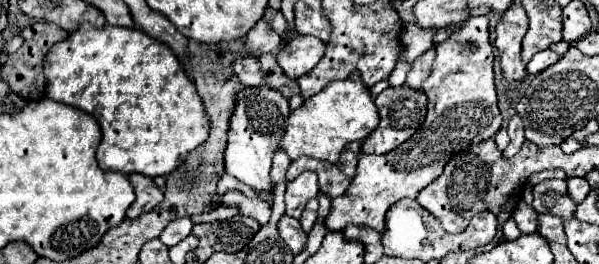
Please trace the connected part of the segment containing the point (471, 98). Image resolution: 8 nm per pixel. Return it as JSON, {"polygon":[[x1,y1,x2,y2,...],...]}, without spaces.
{"polygon":[[487,16,469,18,459,30,451,32,445,42,437,44,437,58,431,76,423,84,423,92,429,98,423,126,393,152,381,156,359,156,357,174,349,192,331,202,331,212,325,218,329,230,343,230,347,224,361,224,383,232,385,214,397,200,417,198,417,194,443,172,453,154,465,152,473,144,497,134,501,128,501,114,493,84,493,60,495,54,489,40]]}

